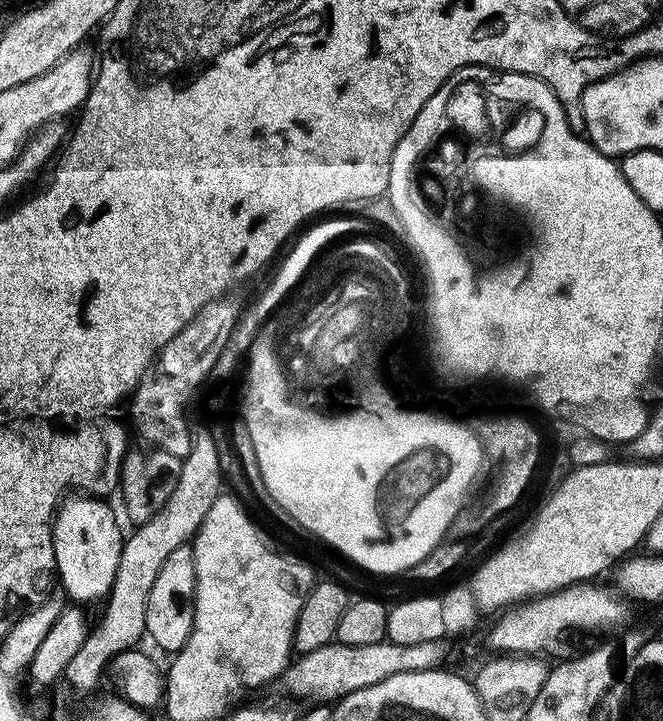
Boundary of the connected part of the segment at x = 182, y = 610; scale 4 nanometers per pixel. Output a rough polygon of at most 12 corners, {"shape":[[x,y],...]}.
{"shape":[[191,547],[170,554],[154,590],[147,635],[164,652],[188,645],[198,570]]}

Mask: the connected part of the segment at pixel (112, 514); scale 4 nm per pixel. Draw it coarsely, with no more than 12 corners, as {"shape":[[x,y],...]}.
{"shape":[[80,494],[61,503],[52,541],[59,583],[103,601],[124,549],[116,512]]}

